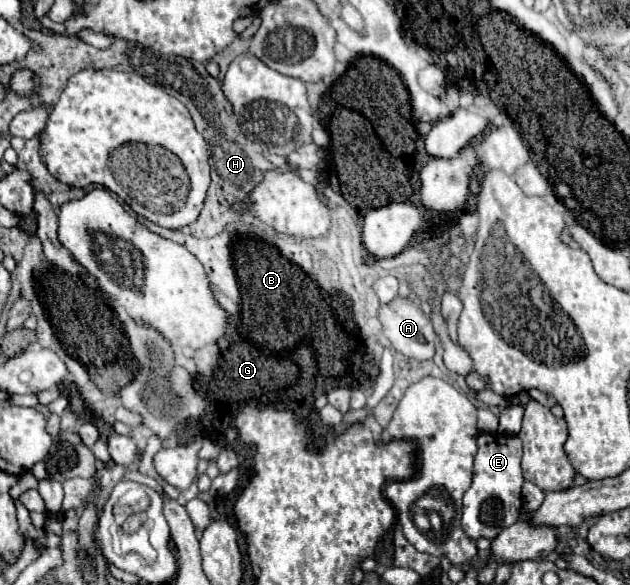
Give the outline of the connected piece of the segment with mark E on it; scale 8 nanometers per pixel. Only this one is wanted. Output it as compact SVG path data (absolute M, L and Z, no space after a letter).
M481 433L477 439L479 451L475 457L473 485L463 495L463 531L471 539L495 539L499 531L511 527L521 515L521 455L523 445L519 437L509 437L501 433Z

